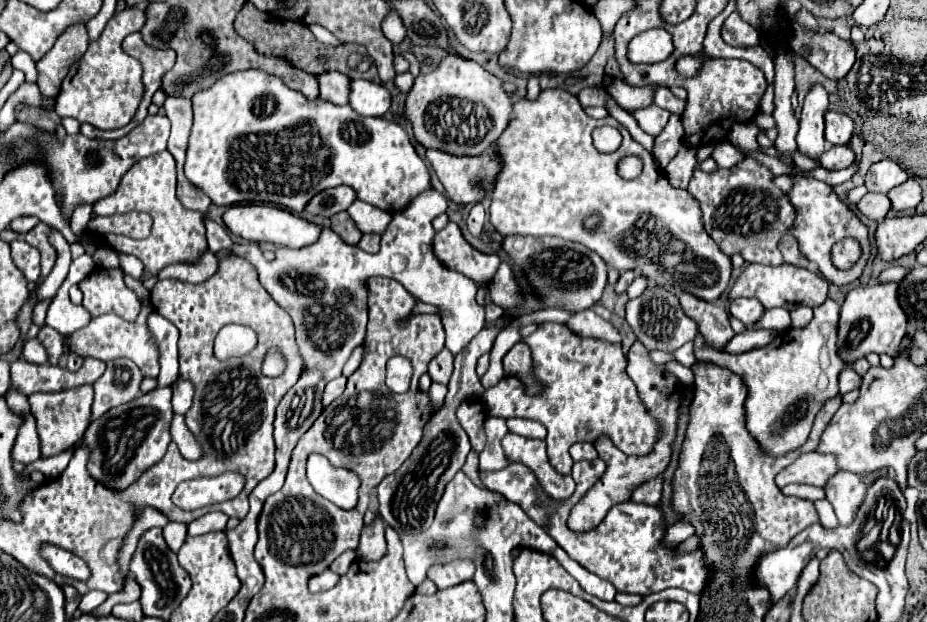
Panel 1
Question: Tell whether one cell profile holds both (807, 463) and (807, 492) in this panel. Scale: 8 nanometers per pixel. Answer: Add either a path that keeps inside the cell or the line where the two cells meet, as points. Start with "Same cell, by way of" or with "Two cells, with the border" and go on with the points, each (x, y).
Two cells, with the border (781, 489), (784, 488), (784, 486), (793, 483), (809, 484), (812, 486), (823, 487)

